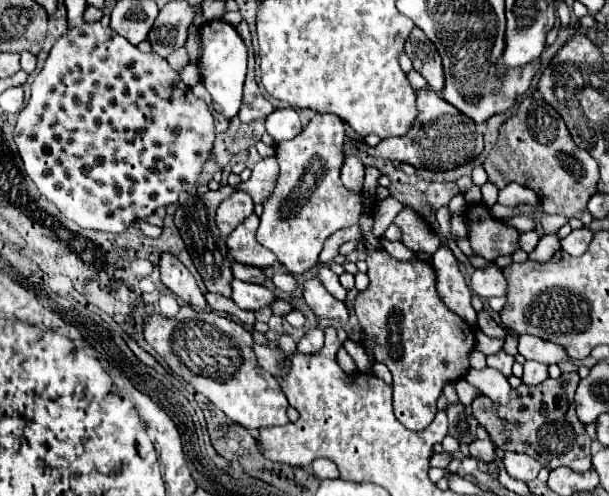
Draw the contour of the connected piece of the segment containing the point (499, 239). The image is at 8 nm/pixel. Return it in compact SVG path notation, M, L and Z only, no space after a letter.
M471 205L467 207L465 215L469 219L469 243L475 255L485 257L487 261L495 261L495 257L513 255L513 251L519 249L517 239L521 233L495 221L487 207Z

